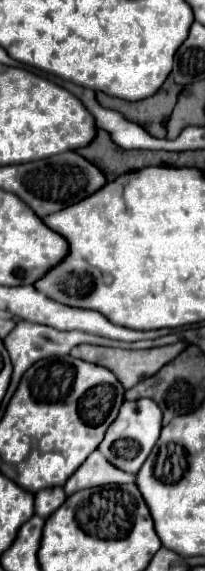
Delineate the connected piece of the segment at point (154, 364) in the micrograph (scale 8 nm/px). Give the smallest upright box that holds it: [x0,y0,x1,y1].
[70,342,188,390]

